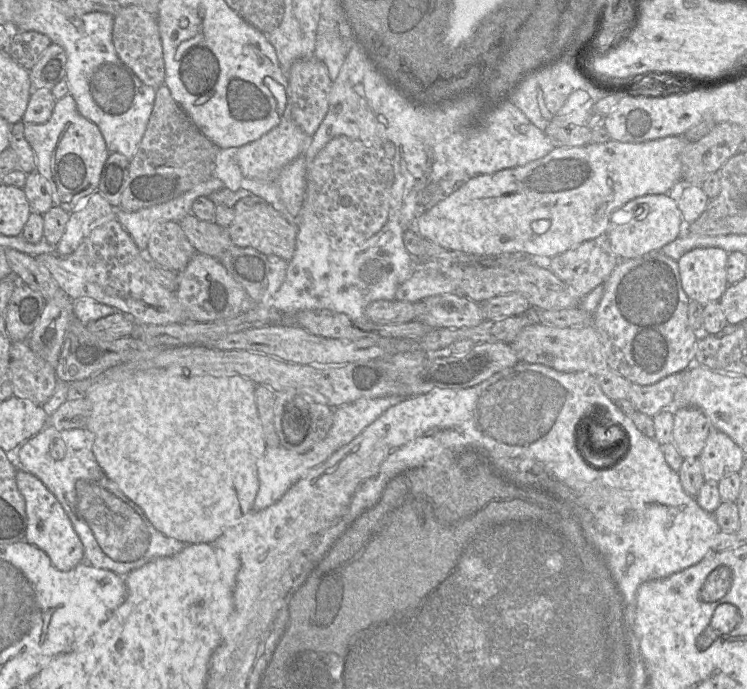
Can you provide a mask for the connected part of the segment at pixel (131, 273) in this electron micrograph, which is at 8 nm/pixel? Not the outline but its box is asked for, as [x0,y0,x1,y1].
[36,219,194,324]

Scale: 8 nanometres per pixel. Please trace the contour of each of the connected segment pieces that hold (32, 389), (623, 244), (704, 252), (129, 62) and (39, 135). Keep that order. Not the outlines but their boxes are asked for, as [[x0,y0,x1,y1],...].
[[10,339,58,406],[606,194,684,260],[678,247,729,306],[113,5,165,89],[24,94,110,213]]

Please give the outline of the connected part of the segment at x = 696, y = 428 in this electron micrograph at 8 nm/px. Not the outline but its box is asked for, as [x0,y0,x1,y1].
[672,408,712,459]

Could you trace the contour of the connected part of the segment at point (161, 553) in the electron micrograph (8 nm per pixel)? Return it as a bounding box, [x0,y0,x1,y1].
[17,424,191,577]

